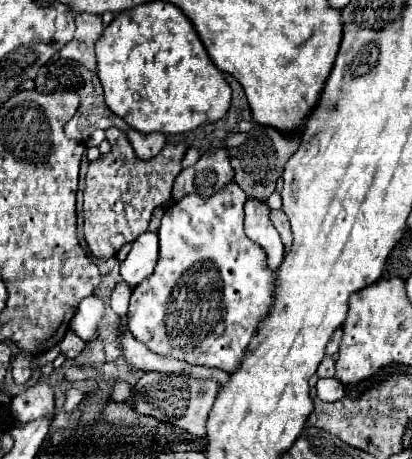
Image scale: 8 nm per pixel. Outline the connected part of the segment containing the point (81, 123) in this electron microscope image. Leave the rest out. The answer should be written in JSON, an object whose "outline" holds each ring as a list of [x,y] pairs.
{"outline":[[[56,60],[56,62],[48,62],[46,66],[42,66],[42,70],[38,70],[38,76],[34,78],[36,82],[36,90],[42,94],[52,94],[52,92],[76,92],[80,94],[80,110],[76,112],[76,116],[64,126],[64,132],[68,138],[74,138],[78,142],[86,142],[90,138],[90,134],[98,128],[108,130],[112,126],[116,126],[116,116],[110,112],[110,108],[104,102],[104,92],[100,86],[100,80],[94,72],[86,70],[82,64],[74,62],[74,60]]]}

